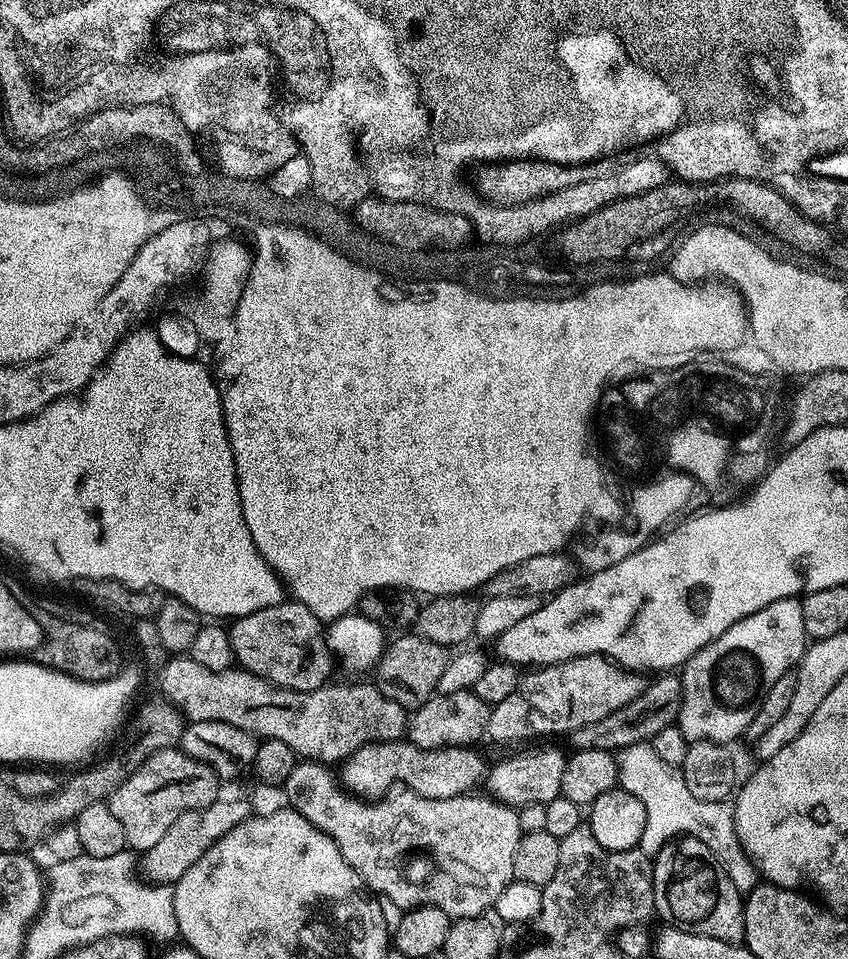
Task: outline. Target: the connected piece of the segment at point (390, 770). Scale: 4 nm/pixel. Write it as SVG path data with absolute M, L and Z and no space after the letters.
M397 742L394 744L367 744L362 748L362 750L358 750L354 753L353 756L348 757L347 760L343 761L342 769L344 768L344 776L342 772L342 778L345 784L345 787L351 793L357 794L362 798L379 798L389 790L395 789L397 786L403 786L407 791L417 792L418 794L422 794L426 798L454 798L455 796L466 796L477 791L476 788L485 783L486 777L490 772L490 764L484 761L484 756L477 750L475 747L469 746L467 748L420 748L414 743L411 742Z

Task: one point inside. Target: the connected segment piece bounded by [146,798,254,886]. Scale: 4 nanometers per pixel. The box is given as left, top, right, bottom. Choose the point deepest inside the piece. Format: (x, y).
(194, 833)

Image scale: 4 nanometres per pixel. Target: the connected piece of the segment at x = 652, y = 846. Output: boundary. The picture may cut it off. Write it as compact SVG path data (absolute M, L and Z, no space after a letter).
M651 743L631 745L619 749L620 765L619 787L626 789L642 806L646 806L646 830L642 830L639 847L647 856L655 857L658 850L669 842L685 836L698 838L714 854L714 858L726 870L730 882L740 893L747 894L756 887L758 873L756 865L746 854L742 842L738 838L738 830L732 813L733 805L728 800L706 802L702 798L694 798L686 787L686 778L680 768L670 766L670 762L662 762L658 754L654 754Z

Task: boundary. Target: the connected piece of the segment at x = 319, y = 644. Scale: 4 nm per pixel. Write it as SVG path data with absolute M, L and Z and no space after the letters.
M295 598L283 604L266 606L254 614L235 617L228 628L230 646L234 646L236 664L246 672L295 692L325 687L334 662L326 641L326 632L316 615Z

